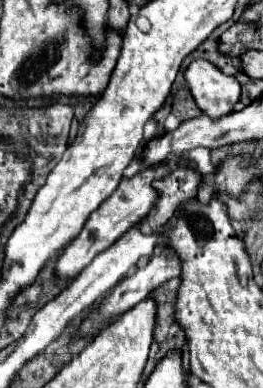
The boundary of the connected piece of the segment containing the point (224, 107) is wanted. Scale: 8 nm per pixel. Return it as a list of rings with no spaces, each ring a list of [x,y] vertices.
[[[197,59],[187,67],[185,79],[197,107],[211,119],[221,119],[235,111],[241,93],[235,77],[221,73],[205,59]]]

